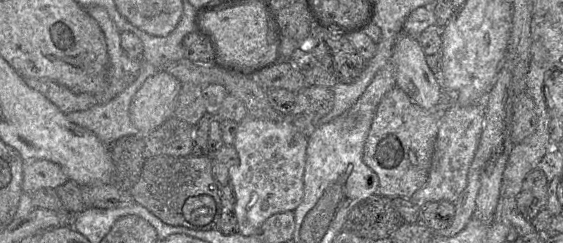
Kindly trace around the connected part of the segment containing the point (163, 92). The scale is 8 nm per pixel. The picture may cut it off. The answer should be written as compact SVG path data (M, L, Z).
M157 71L135 94L129 117L140 133L148 134L174 116L181 83L172 75Z

